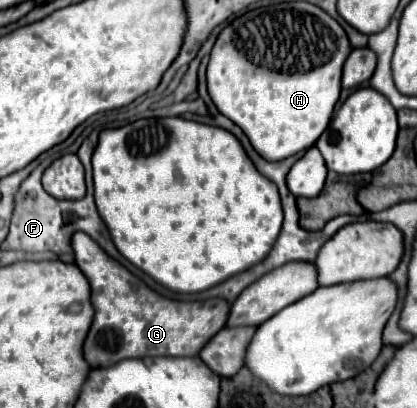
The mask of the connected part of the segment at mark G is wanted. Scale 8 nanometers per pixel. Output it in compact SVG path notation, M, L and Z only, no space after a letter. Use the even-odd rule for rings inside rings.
M85 232L73 236L75 264L91 282L95 320L85 340L85 360L91 368L113 366L125 358L145 356L197 356L201 348L225 326L231 304L223 298L203 302L177 302L153 292L123 264L113 260Z

